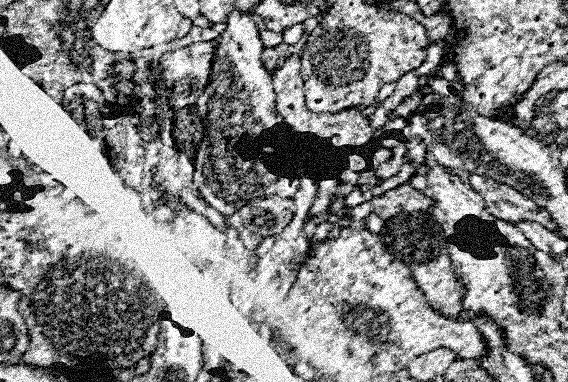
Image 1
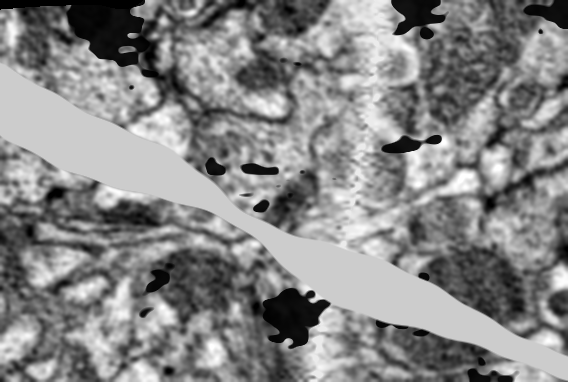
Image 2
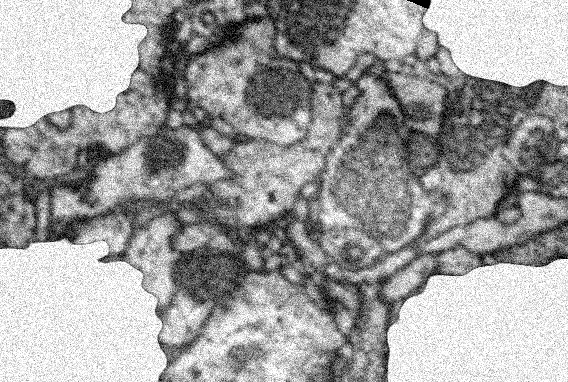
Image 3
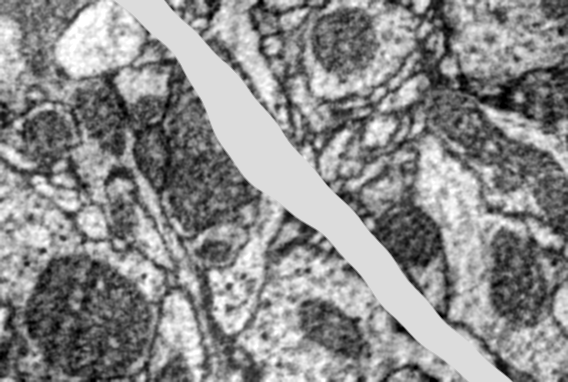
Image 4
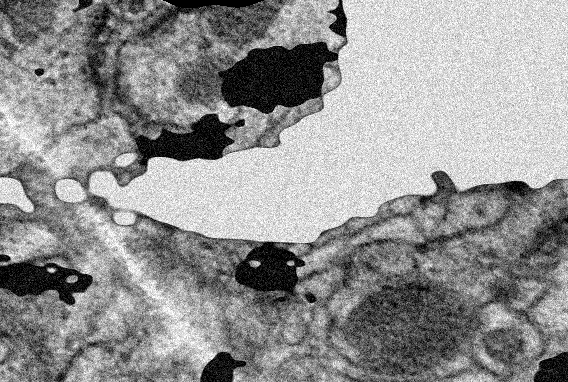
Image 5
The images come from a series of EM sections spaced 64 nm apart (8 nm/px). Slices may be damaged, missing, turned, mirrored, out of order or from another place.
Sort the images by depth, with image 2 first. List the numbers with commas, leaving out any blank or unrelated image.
2, 5, 3, 1, 4

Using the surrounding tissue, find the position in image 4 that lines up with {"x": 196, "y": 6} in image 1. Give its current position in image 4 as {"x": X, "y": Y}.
{"x": 184, "y": 6}

